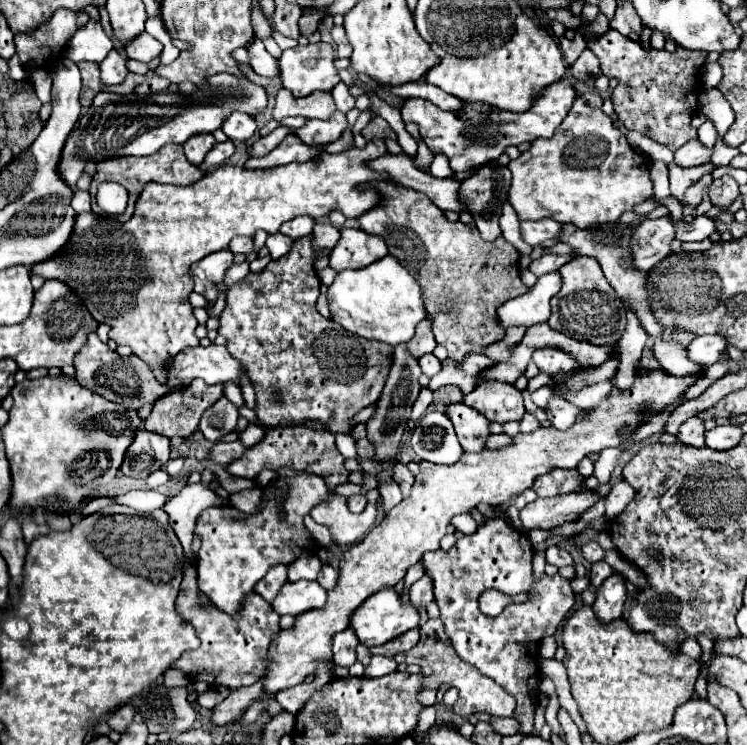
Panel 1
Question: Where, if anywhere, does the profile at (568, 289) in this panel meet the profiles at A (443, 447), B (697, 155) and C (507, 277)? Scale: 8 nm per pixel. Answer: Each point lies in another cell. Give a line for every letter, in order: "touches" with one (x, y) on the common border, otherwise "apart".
A: apart
B: apart
C: apart

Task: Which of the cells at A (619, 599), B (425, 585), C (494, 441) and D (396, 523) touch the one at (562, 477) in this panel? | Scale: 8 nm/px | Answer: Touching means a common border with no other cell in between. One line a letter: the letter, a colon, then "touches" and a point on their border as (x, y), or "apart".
A: apart
B: apart
C: apart
D: touches (549, 471)

